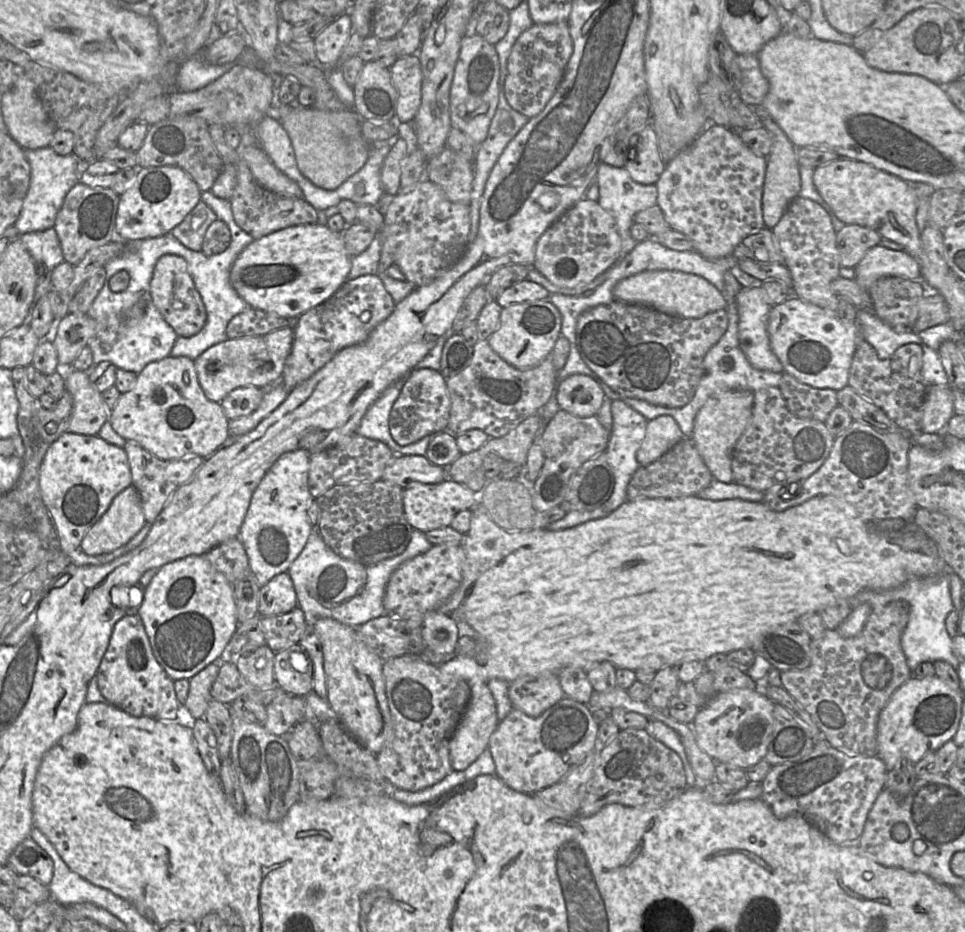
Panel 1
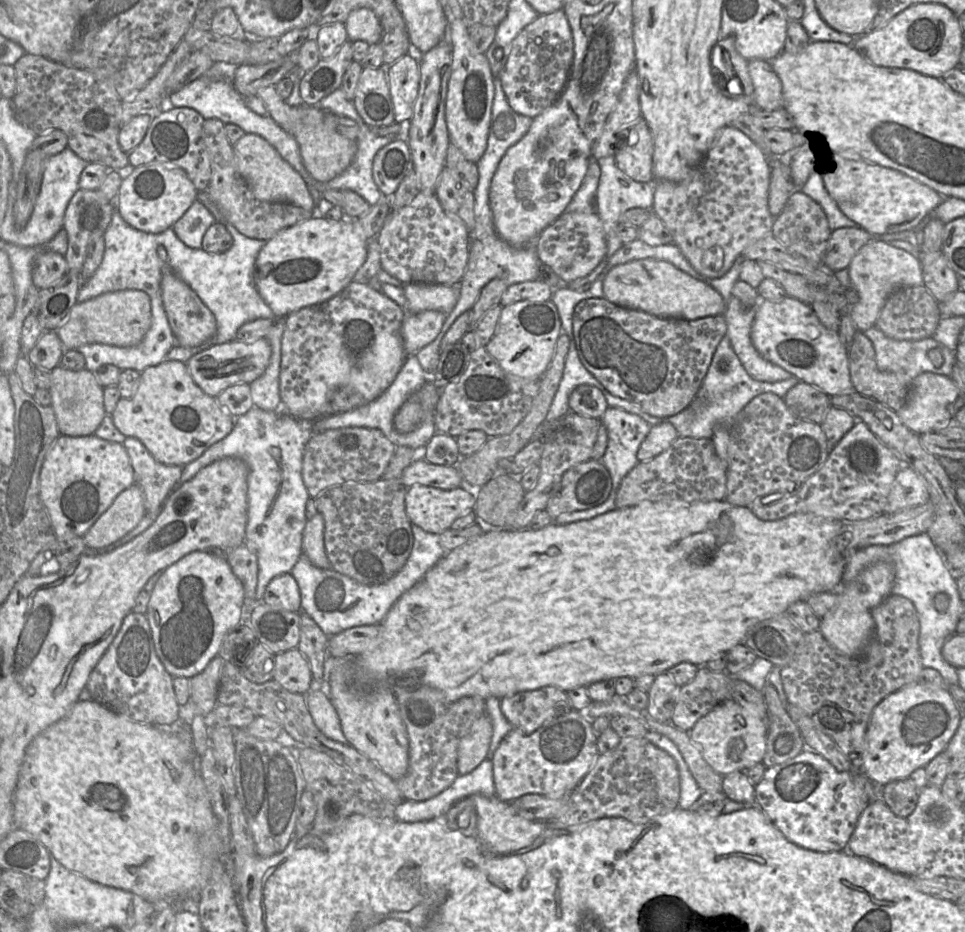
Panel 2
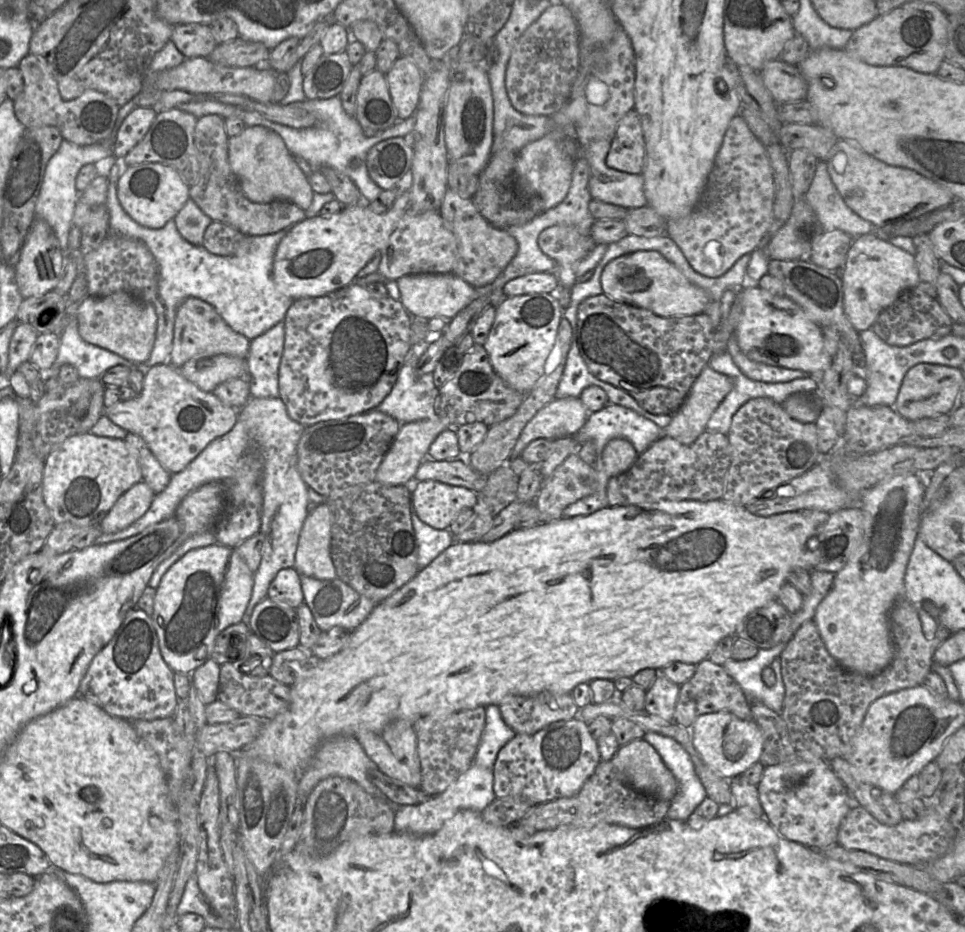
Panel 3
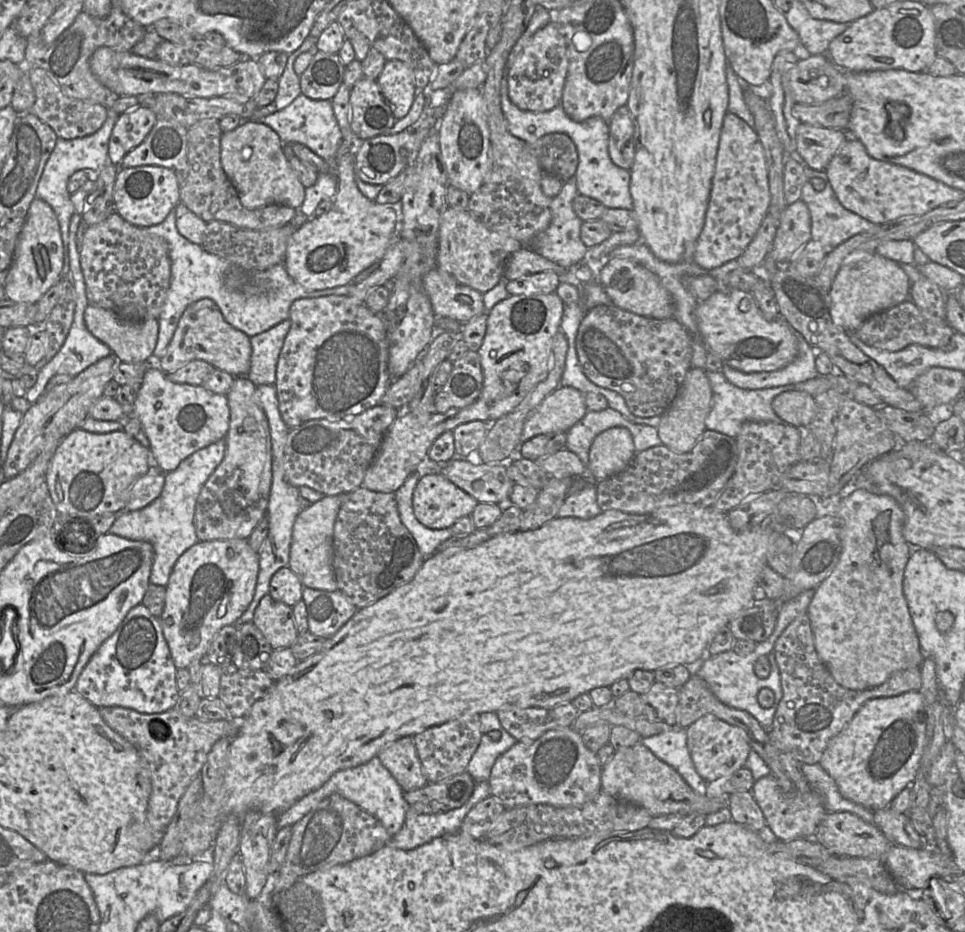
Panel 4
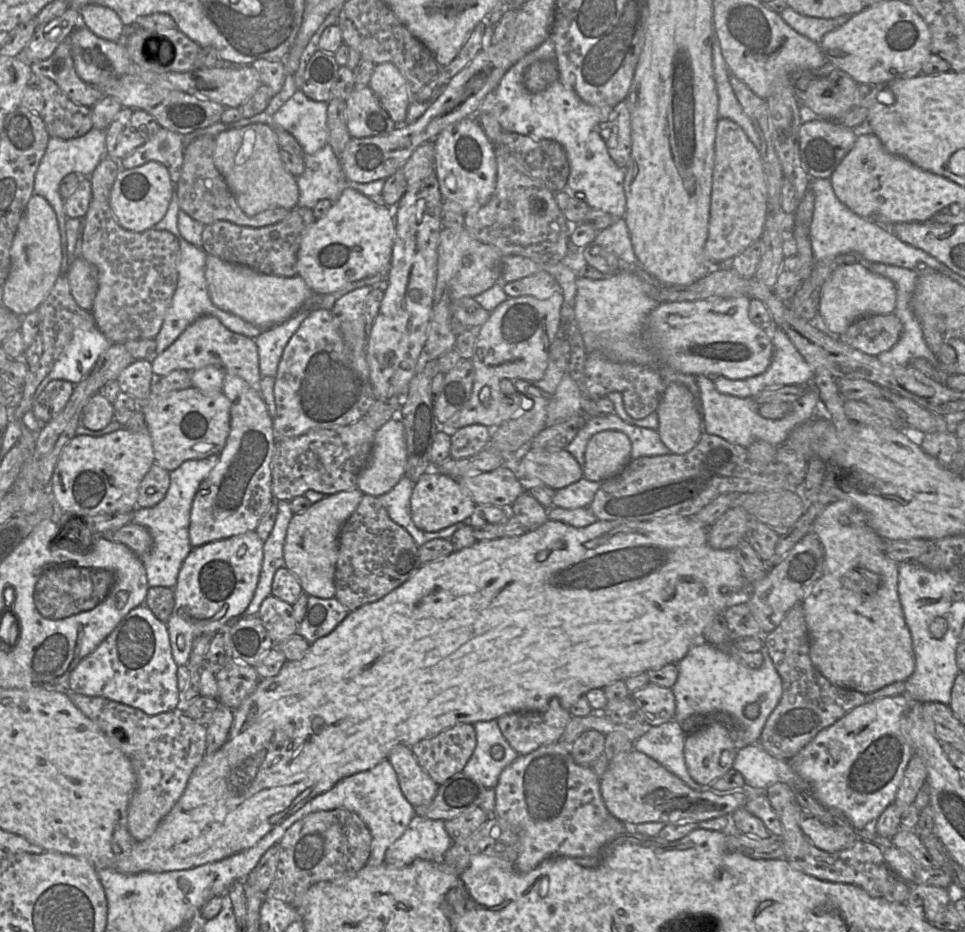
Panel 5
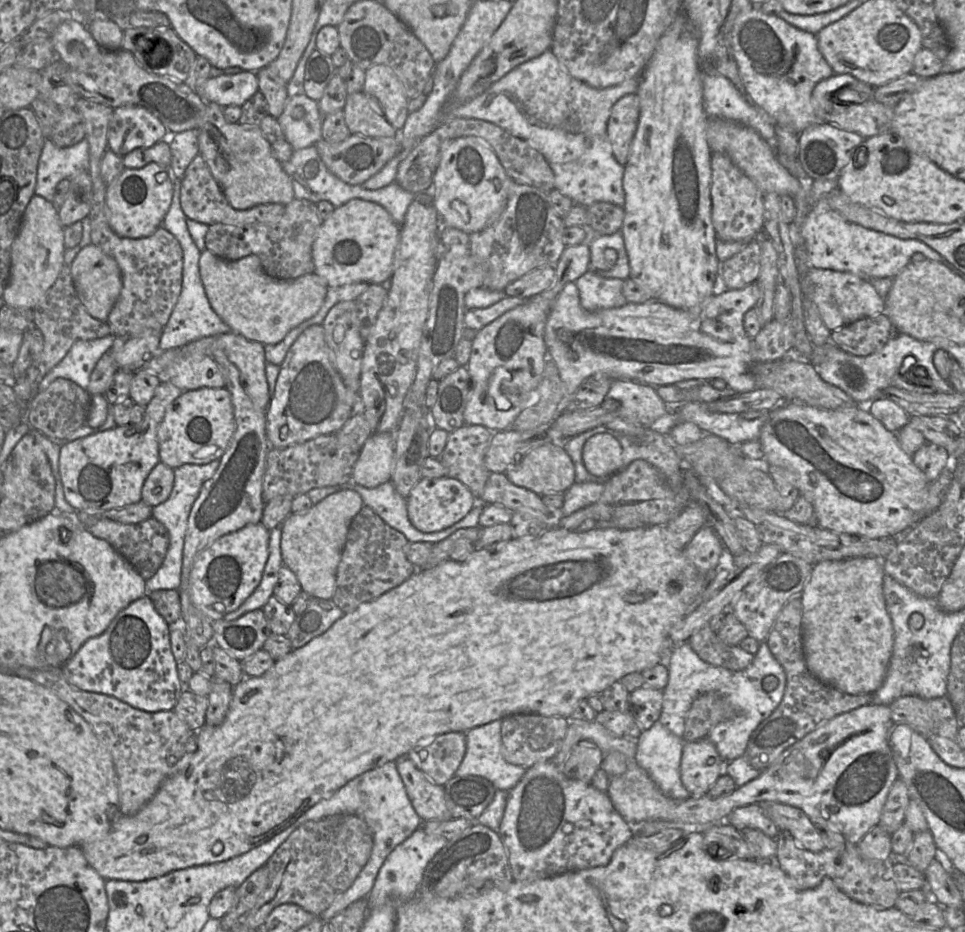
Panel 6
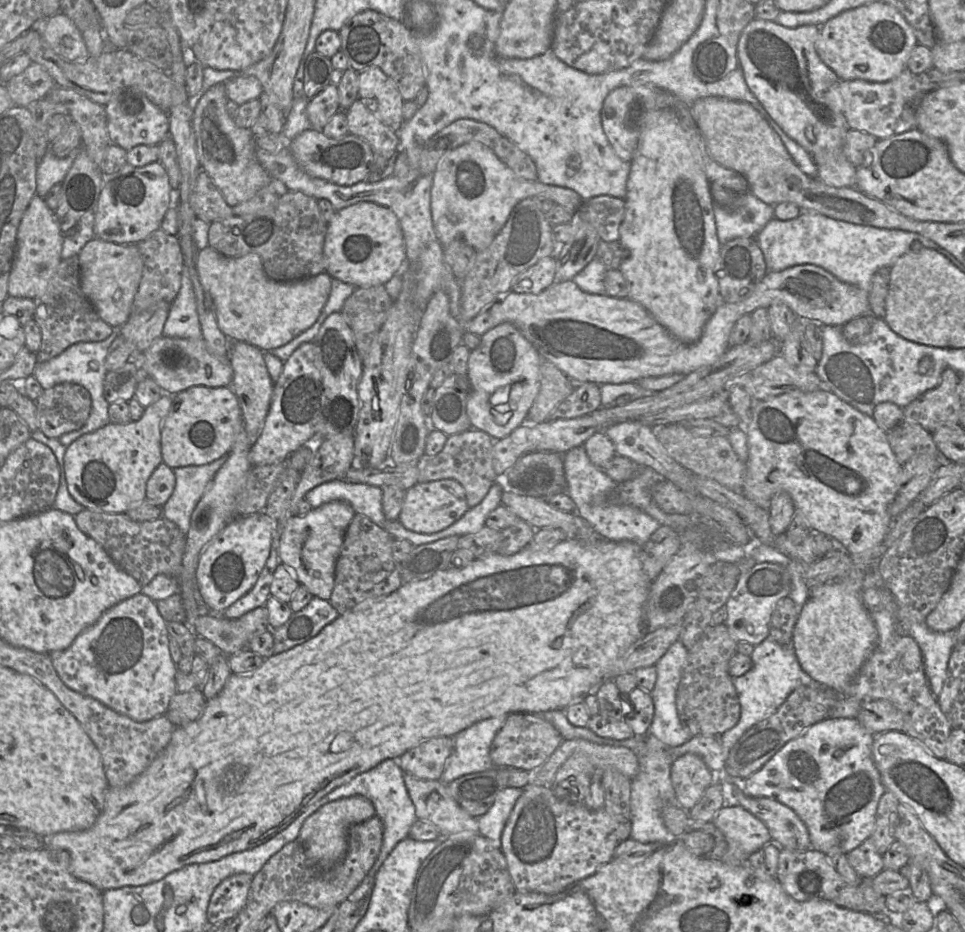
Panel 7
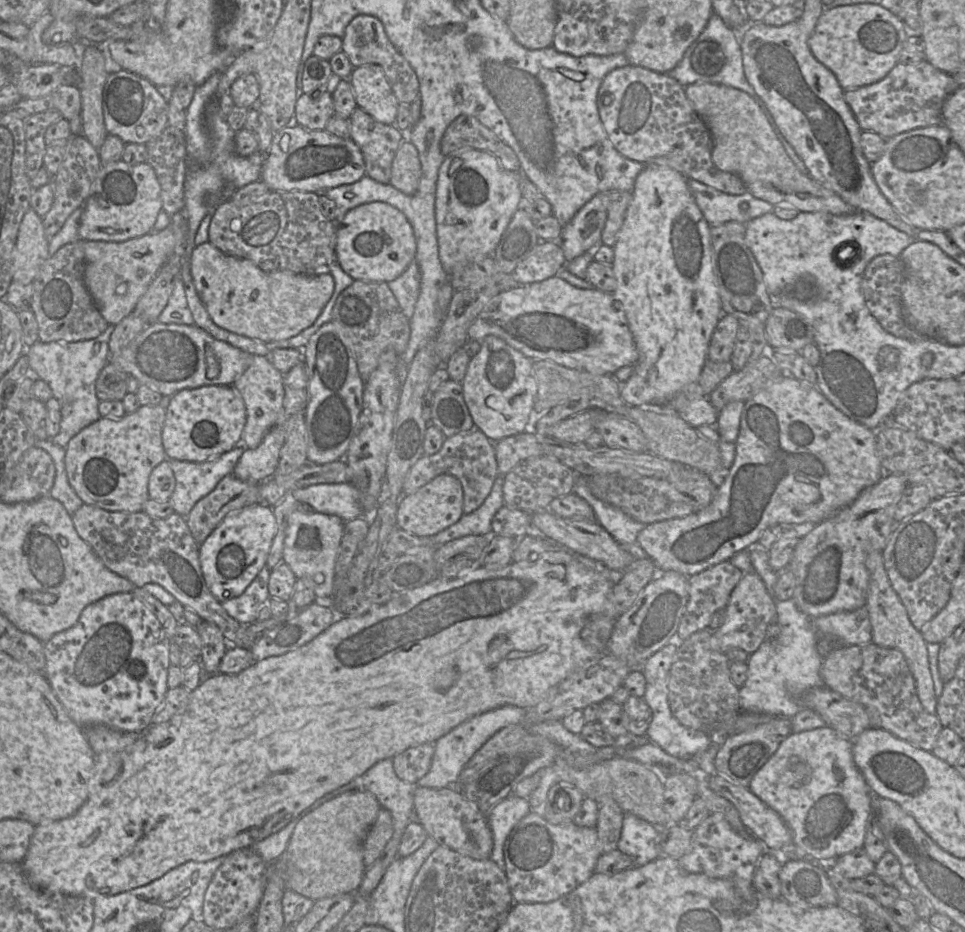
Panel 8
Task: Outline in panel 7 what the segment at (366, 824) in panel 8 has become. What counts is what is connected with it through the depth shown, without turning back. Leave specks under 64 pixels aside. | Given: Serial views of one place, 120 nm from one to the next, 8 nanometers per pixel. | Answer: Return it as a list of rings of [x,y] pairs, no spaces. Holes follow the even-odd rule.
[[[360,795],[327,803],[304,821],[298,841],[311,863],[322,870],[331,869],[339,864],[347,853],[350,827],[372,818],[375,814],[372,802]]]

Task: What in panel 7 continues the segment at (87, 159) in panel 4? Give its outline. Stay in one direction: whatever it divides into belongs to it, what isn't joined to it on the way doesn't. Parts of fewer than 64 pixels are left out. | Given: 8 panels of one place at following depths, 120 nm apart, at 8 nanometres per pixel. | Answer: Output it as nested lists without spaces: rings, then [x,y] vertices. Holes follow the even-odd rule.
[[[82,145],[64,158],[55,156],[50,149],[46,151],[36,171],[36,195],[44,197],[53,185],[62,183],[80,149],[84,149]]]

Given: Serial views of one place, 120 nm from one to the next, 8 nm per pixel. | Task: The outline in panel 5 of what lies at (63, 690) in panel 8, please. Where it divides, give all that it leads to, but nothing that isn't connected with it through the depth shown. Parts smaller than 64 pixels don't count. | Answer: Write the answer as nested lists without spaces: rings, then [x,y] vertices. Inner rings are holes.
[[[143,604],[126,614],[99,646],[77,664],[70,673],[68,687],[78,694],[104,697],[138,708],[148,715],[156,715],[181,706],[177,668],[172,656],[167,624],[161,622]]]

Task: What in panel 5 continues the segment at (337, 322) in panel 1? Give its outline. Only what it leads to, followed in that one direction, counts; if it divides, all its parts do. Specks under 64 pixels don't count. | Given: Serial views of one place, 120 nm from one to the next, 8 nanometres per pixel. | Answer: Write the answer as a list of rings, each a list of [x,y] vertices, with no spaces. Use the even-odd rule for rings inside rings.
[[[316,309],[312,311],[301,323],[297,331],[292,335],[287,345],[285,346],[281,359],[278,364],[277,374],[275,376],[274,383],[274,400],[276,406],[276,416],[273,418],[272,425],[275,432],[275,443],[276,438],[290,438],[304,434],[312,429],[328,428],[333,426],[345,426],[356,422],[361,419],[370,409],[375,402],[375,396],[373,393],[373,387],[370,380],[369,367],[366,361],[366,353],[353,355],[346,345],[344,344],[343,338],[340,334],[338,323],[333,317],[331,310],[327,309]]]

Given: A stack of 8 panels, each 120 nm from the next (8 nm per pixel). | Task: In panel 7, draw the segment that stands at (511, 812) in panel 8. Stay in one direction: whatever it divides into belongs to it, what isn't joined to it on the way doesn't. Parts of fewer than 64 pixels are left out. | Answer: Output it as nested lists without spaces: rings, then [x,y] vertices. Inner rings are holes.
[[[507,787],[500,791],[492,807],[477,821],[478,832],[501,849],[501,836],[505,824],[523,789]]]

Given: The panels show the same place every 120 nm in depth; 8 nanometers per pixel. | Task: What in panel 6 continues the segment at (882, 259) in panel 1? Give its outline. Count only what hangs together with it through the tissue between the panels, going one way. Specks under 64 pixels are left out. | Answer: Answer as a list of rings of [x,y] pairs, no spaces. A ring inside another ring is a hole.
[[[810,268],[802,278],[801,291],[816,304],[823,323],[831,332],[859,319],[884,313],[884,298],[875,287],[849,272]]]

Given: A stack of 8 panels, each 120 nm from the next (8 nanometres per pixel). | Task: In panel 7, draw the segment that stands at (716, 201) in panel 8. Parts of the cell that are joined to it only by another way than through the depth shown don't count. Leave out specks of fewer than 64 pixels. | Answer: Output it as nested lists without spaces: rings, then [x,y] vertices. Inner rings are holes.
[[[750,191],[738,195],[734,208],[714,204],[714,220],[720,245],[735,238],[750,238],[774,218],[774,206],[756,198]]]

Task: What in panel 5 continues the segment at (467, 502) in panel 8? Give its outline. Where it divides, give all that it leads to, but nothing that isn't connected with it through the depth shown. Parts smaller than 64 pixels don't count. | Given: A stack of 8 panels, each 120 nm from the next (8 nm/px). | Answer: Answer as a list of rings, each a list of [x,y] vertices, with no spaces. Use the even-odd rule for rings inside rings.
[[[472,424],[455,430],[451,435],[450,457],[462,459],[476,455],[490,445],[493,428]]]

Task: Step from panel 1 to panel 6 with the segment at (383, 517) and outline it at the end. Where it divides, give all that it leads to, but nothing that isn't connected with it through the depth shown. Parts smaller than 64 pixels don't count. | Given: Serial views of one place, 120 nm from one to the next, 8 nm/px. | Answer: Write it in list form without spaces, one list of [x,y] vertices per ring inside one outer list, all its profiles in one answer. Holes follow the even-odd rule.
[[[364,505],[353,518],[347,540],[337,568],[336,589],[333,602],[344,614],[355,610],[360,604],[372,601],[408,579],[416,567],[407,559],[407,538],[389,526],[370,507]]]

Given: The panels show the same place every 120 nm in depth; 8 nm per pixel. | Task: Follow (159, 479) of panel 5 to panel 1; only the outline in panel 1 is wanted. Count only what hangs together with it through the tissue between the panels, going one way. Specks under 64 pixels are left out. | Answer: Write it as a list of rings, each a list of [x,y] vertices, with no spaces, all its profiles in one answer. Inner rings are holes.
[[[129,486],[112,501],[106,513],[83,537],[80,549],[89,556],[108,554],[127,544],[146,523],[141,498],[134,486]]]

